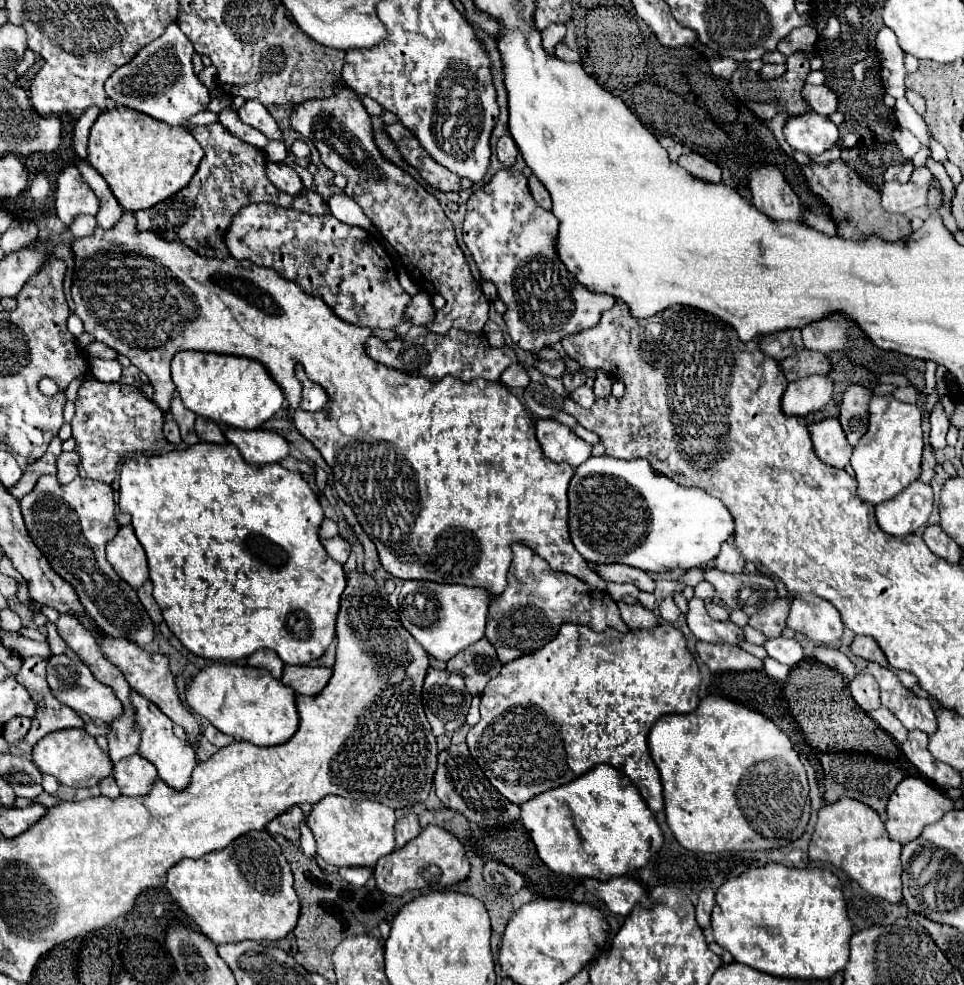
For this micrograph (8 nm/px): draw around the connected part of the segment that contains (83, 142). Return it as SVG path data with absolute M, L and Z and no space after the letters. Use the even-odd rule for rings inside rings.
M89 107L79 121L73 127L73 149L81 159L87 159L87 139L89 139L89 129L95 123L95 119L101 115L103 111L97 107Z

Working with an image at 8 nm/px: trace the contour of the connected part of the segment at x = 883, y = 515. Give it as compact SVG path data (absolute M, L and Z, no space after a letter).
M923 481L909 483L899 495L877 505L877 523L889 535L907 535L927 525L933 509L931 485Z

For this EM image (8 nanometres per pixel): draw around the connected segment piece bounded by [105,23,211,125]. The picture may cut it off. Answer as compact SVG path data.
M171 23L157 41L149 43L137 57L111 73L105 81L105 93L117 105L145 113L153 119L165 121L167 125L181 125L191 115L203 111L211 101L207 87L193 73L191 55L191 41L181 33L177 23Z

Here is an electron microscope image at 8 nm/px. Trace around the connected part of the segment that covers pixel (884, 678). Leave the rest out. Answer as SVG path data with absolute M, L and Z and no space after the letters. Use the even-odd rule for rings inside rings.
M869 663L869 667L863 671L873 673L881 689L881 705L887 707L905 725L907 731L919 729L927 735L935 733L937 719L927 699L915 697L909 689L903 687L903 683L897 679L893 671L883 669L877 663Z

